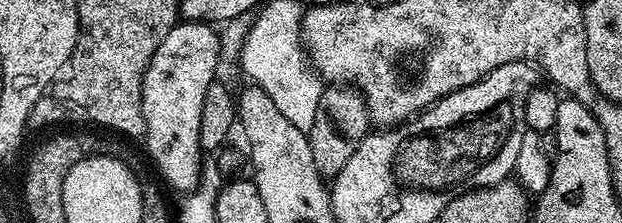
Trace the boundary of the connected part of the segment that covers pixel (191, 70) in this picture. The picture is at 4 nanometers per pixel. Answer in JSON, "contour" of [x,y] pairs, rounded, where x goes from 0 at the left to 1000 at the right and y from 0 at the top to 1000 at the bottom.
{"contour":[[[294,90],[264,157],[264,193],[251,220],[228,359],[228,511],[235,556],[232,668],[246,753],[248,740],[254,753],[252,789],[262,816],[267,807],[286,874],[312,852],[325,780],[323,502],[328,426],[352,323],[354,265],[355,193],[349,126],[330,94]]]}

